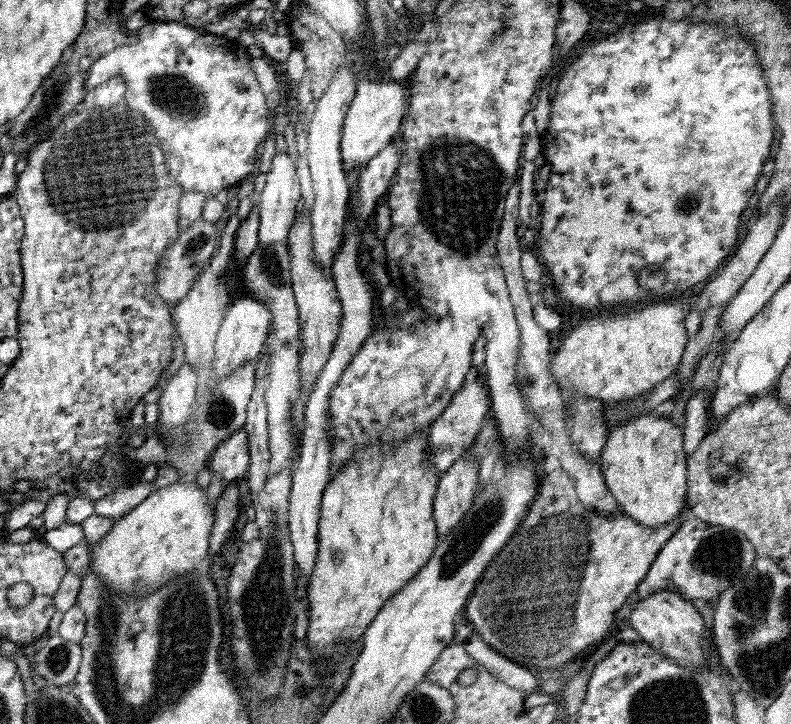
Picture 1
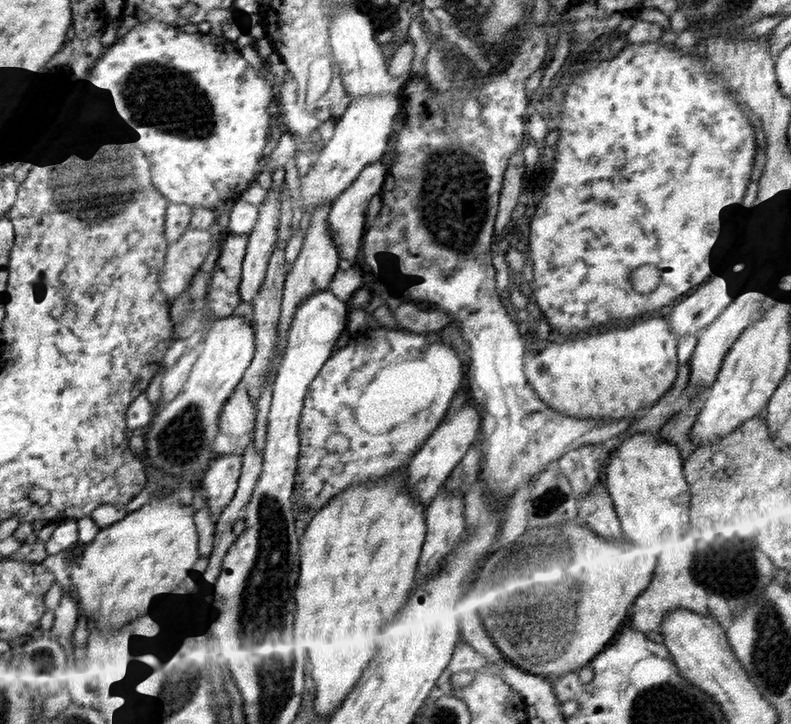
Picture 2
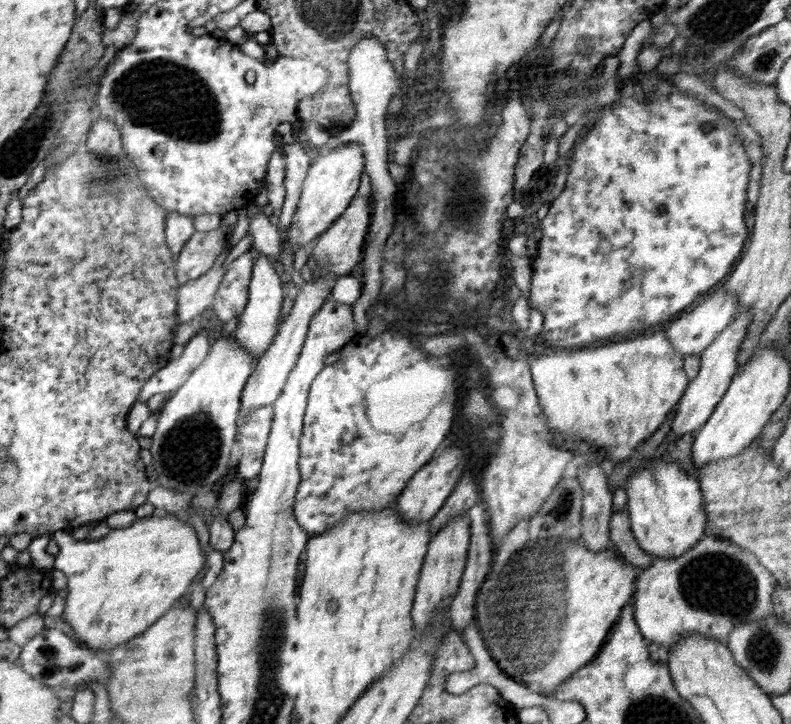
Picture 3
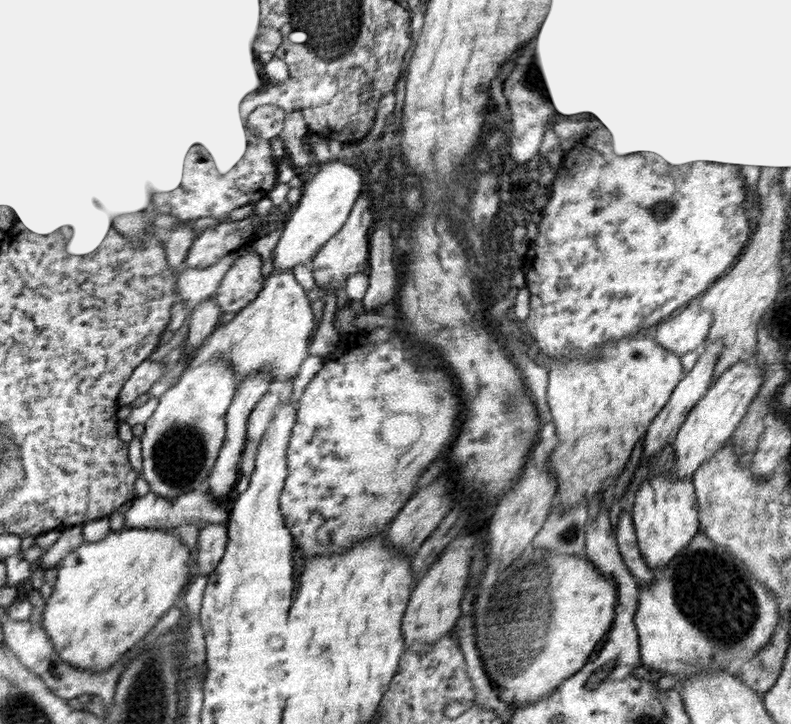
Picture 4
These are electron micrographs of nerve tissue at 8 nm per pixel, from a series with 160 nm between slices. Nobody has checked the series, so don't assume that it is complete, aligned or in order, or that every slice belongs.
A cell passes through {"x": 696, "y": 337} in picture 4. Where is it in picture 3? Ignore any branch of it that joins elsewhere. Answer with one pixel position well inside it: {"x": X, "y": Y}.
{"x": 695, "y": 331}

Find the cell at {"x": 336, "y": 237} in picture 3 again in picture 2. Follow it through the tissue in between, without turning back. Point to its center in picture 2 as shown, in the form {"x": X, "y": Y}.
{"x": 346, "y": 222}

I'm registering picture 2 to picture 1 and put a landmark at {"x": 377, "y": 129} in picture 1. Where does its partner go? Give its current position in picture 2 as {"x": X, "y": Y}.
{"x": 369, "y": 130}

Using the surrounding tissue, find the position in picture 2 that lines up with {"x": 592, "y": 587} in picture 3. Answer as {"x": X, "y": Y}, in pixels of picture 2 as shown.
{"x": 599, "y": 584}

